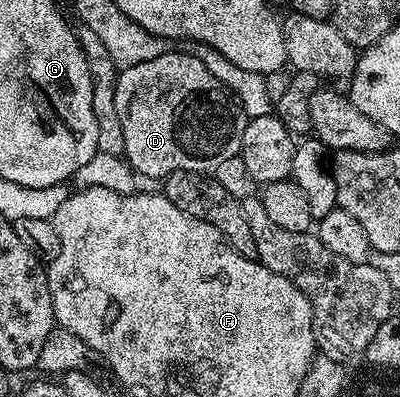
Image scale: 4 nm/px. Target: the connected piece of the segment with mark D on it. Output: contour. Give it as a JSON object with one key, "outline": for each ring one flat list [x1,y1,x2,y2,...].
{"outline":[[174,50,163,52,157,58,149,58,149,62,137,62,137,66,122,69,115,77,115,109,117,110,117,118,121,118,121,134,125,134,123,156,140,177,159,176,158,178,165,178,169,174,181,170,202,172,204,174,214,173,215,168,221,166,221,162,225,162,225,158,233,158,239,154,241,134,245,134,245,126,248,122,248,117,245,115,239,101,232,96,229,89,221,81,213,78,213,74,209,74,209,66,205,66,205,62,201,62,198,55,191,53,190,56,187,52,174,52]]}

